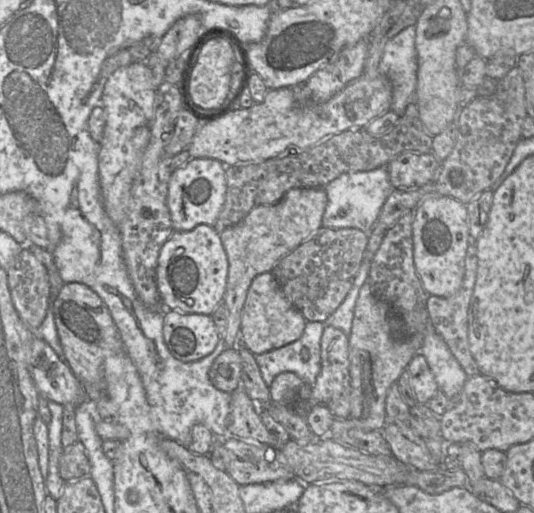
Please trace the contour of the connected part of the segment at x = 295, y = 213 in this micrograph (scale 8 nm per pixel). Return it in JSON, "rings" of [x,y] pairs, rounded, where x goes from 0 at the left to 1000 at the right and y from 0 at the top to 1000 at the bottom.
{"rings":[[[605,365],[551,366],[541,370],[522,394],[481,402],[442,439],[410,452],[429,513],[418,583],[418,593],[427,604],[427,630],[418,657],[425,678],[444,678],[453,608],[474,544],[491,532],[509,530],[532,499],[603,442],[612,396],[614,386]]]}

